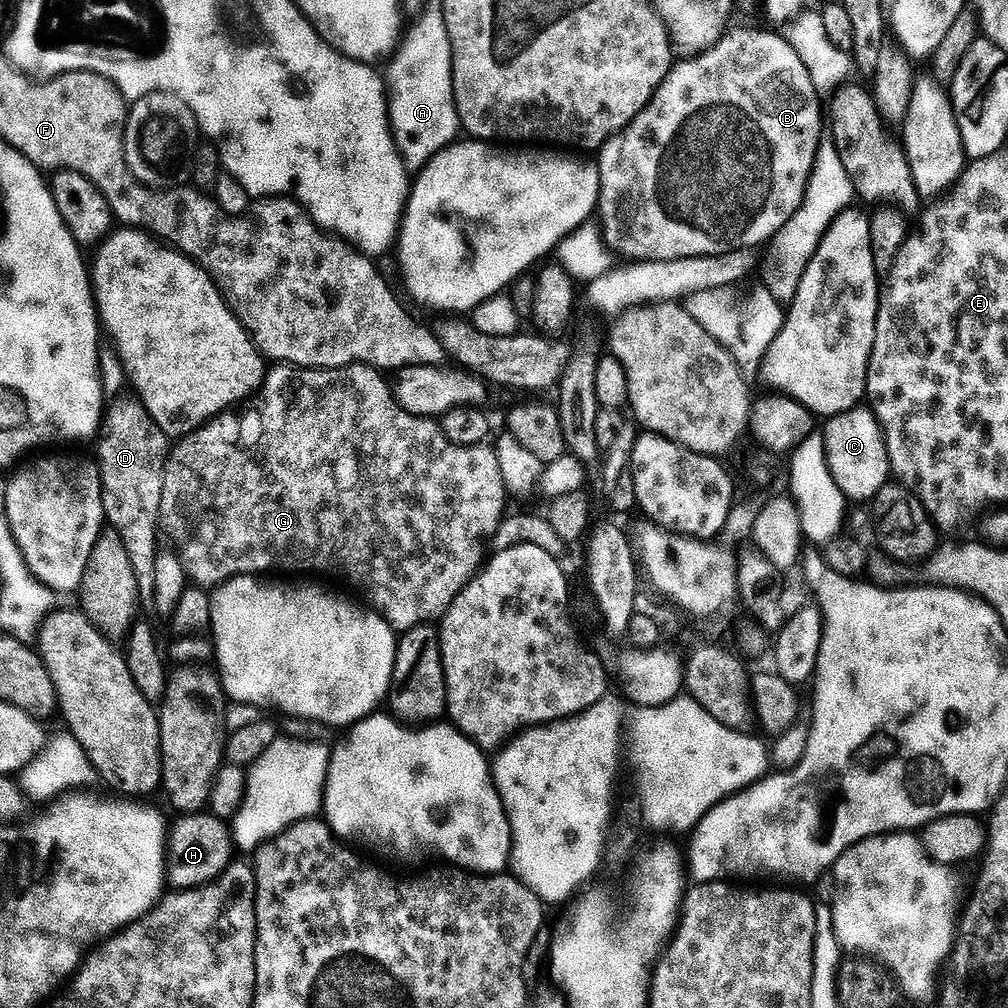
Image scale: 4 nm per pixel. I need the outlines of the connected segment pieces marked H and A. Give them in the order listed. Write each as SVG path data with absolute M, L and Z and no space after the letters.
M184 814L166 836L166 880L173 889L200 888L221 875L233 863L233 833L223 819L211 814Z
M429 2L424 12L416 20L416 29L403 37L398 51L391 57L386 72L386 95L388 97L388 118L392 125L392 136L396 139L396 149L404 157L409 169L419 170L447 148L461 135L460 116L456 112L456 99L452 85L452 47L450 34L446 30L444 10L439 3Z

